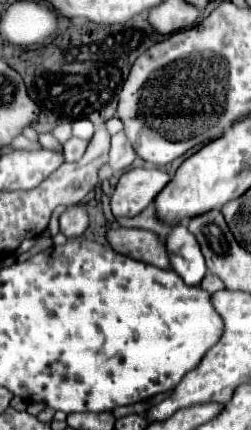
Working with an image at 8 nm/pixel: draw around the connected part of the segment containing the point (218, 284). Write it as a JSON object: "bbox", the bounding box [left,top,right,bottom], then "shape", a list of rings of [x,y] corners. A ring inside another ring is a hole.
{"bbox":[199,272,225,294],"shape":[[[207,272],[207,276],[203,278],[203,282],[201,282],[199,286],[201,286],[203,290],[211,292],[211,294],[215,294],[215,292],[219,292],[219,290],[225,290],[225,286],[223,286],[221,278],[215,278],[211,272]]]}

